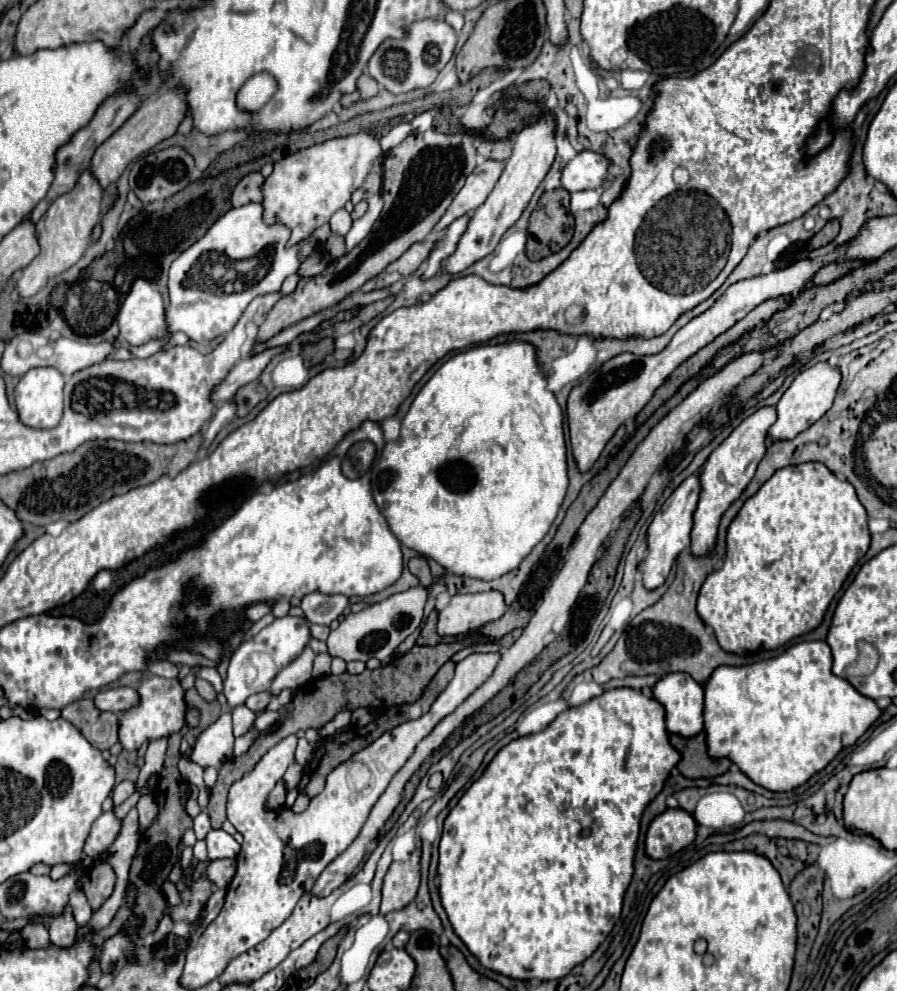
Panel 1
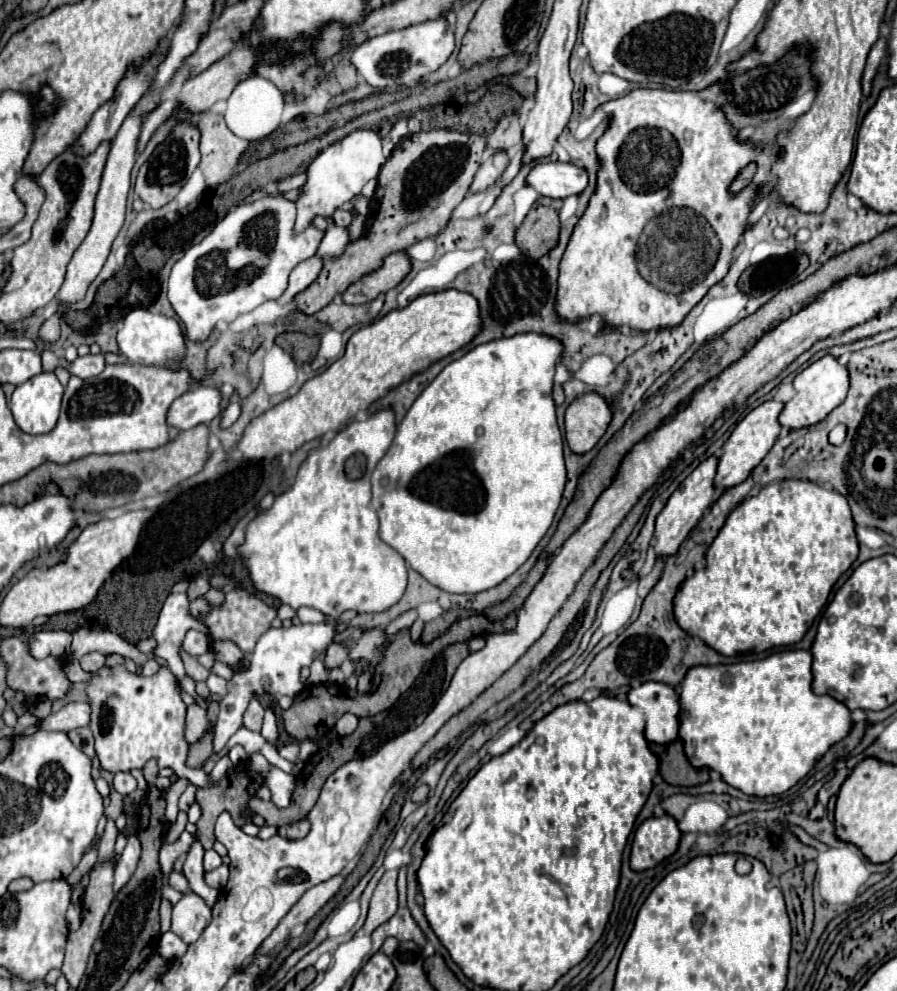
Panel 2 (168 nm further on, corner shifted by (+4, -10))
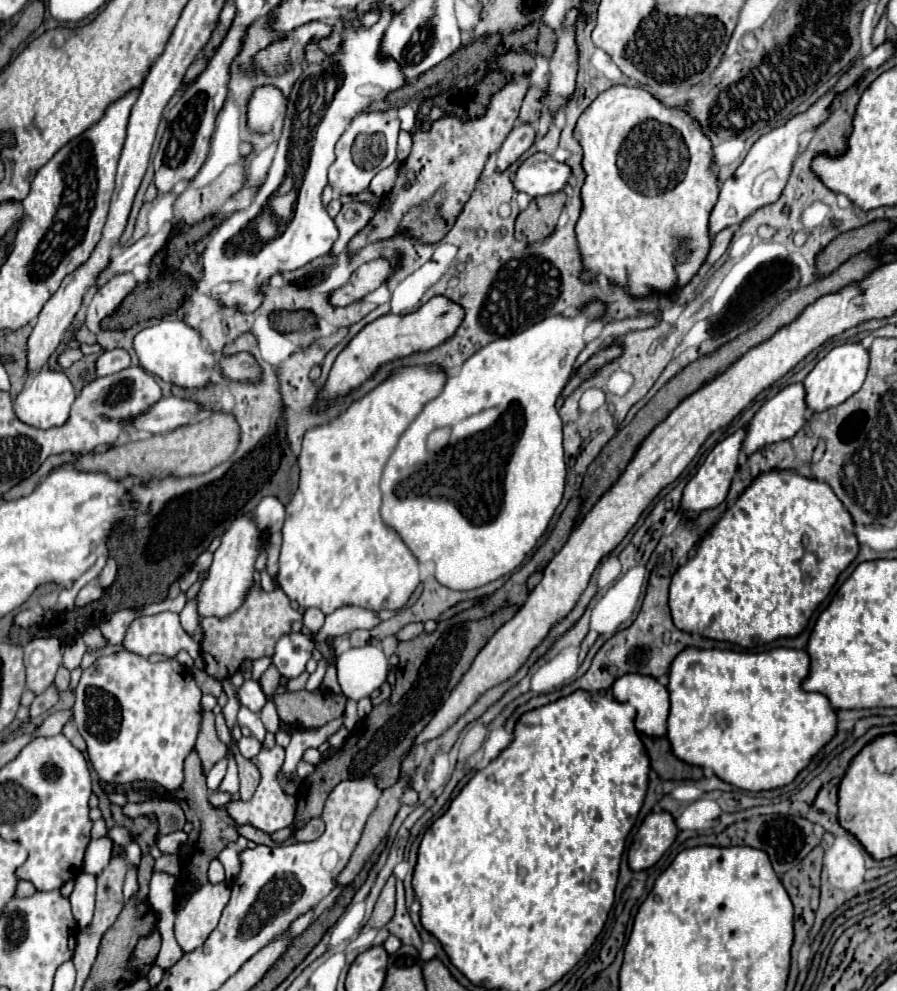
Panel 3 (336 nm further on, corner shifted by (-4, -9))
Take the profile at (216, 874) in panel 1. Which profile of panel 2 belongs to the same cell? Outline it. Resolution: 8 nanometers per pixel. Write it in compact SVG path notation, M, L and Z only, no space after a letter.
M172 871L172 875L170 875L170 885L174 887L174 889L178 889L180 893L192 893L192 889L190 889L190 883L186 881L186 877L182 875L182 873L176 873L176 871Z

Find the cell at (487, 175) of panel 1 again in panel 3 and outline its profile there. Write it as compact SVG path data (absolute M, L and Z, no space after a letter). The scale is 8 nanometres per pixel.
M518 122L508 138L504 140L498 160L496 160L496 170L506 170L512 162L516 162L532 144L536 142L536 130L532 124Z

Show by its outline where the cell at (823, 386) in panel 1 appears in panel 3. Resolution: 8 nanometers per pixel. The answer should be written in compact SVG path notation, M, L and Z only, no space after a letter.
M856 342L856 344L840 344L840 346L832 348L814 366L814 370L804 380L808 408L812 412L824 412L824 410L828 410L832 406L842 404L844 400L848 400L852 394L856 394L862 388L866 372L868 372L868 364L870 364L868 350L860 342Z

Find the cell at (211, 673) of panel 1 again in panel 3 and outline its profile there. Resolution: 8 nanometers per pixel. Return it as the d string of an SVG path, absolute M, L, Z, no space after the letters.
M246 680L240 688L240 702L248 706L252 712L260 712L266 704L266 694L262 692L260 684L256 684L254 680Z

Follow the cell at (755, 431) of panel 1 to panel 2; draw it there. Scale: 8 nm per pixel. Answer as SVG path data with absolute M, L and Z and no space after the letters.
M766 401L760 407L756 407L754 411L750 411L730 433L728 441L722 447L722 455L718 457L718 471L716 471L716 479L714 479L714 487L716 489L732 489L740 483L744 483L748 479L748 475L752 473L752 469L764 459L764 455L772 449L774 441L778 439L782 427L778 423L778 415L782 411L782 403L776 401Z

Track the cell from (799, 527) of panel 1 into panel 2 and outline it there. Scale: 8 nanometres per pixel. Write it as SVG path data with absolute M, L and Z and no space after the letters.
M784 479L762 487L760 493L746 497L728 515L706 553L708 567L688 577L676 593L674 615L678 625L726 657L798 643L828 603L838 577L858 559L854 527L848 501L838 491L828 491L804 479Z

